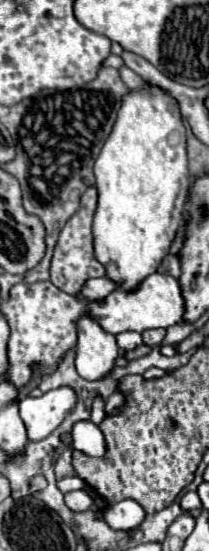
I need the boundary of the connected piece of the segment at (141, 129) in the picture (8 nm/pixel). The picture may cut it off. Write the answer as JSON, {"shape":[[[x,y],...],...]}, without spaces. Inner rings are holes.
{"shape":[[[156,85],[128,91],[122,97],[112,133],[96,159],[94,175],[98,189],[96,259],[106,265],[106,277],[118,281],[122,289],[134,289],[168,255],[188,197],[186,129],[178,101]]]}

